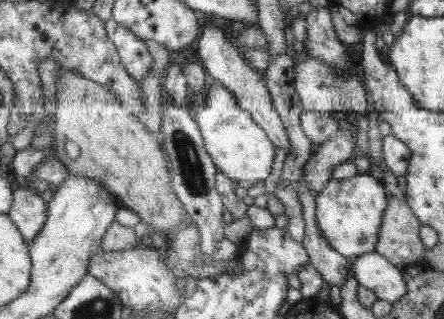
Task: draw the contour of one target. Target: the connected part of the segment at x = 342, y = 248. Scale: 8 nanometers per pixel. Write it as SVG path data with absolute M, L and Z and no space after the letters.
M367 172L346 179L330 177L317 194L315 206L318 228L321 228L322 235L328 239L329 245L344 258L355 258L372 252L388 198L383 182L373 178Z

